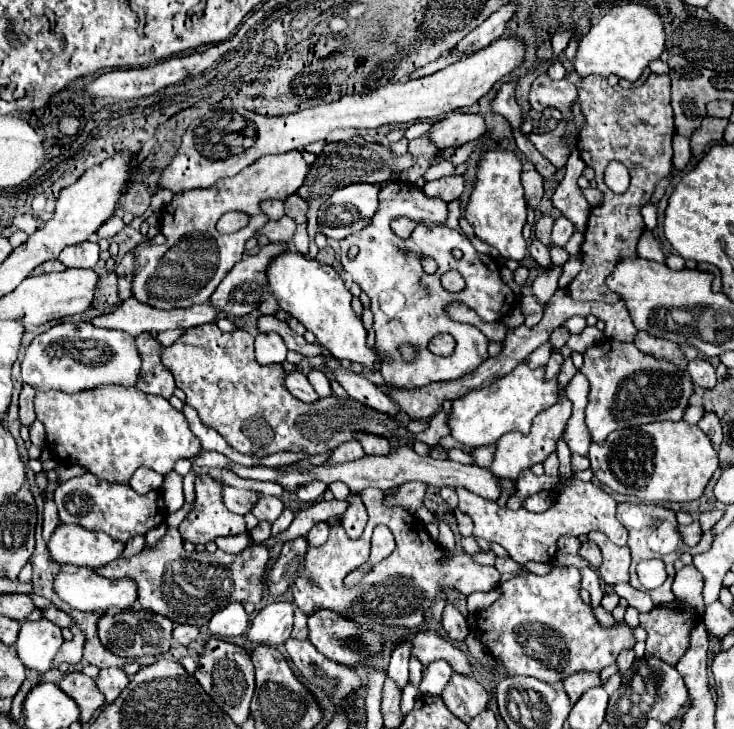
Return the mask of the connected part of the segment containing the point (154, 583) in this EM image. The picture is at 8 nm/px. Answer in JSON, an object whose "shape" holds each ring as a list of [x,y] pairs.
{"shape":[[[168,529],[154,547],[146,547],[140,555],[130,559],[114,559],[106,567],[100,567],[98,573],[110,579],[132,575],[138,585],[138,601],[144,609],[160,613],[174,623],[204,627],[214,613],[222,611],[234,601],[258,603],[262,599],[268,559],[270,555],[264,545],[248,545],[236,555],[224,553],[220,549],[216,553],[188,553],[182,545],[180,531]]]}

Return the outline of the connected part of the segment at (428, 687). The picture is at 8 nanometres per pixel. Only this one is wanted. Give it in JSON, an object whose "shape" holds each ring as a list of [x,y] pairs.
{"shape":[[[442,659],[430,663],[426,673],[424,673],[424,677],[422,677],[420,693],[432,695],[432,697],[440,697],[450,677],[452,677],[452,667],[448,667],[448,663],[444,663]]]}

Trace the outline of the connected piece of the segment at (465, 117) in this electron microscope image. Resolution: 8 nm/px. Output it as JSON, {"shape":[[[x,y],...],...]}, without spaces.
{"shape":[[[452,113],[436,123],[428,131],[428,141],[434,143],[440,151],[448,147],[460,147],[468,141],[484,135],[486,125],[480,115],[472,113]]]}

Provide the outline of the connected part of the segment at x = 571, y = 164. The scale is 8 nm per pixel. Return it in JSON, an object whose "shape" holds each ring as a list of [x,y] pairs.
{"shape":[[[574,149],[566,163],[566,175],[560,181],[558,189],[552,195],[552,205],[566,217],[572,221],[576,231],[584,231],[586,227],[586,219],[588,219],[588,211],[590,205],[588,201],[582,199],[580,189],[578,189],[578,175],[584,171],[584,161],[582,161],[578,149]]]}

